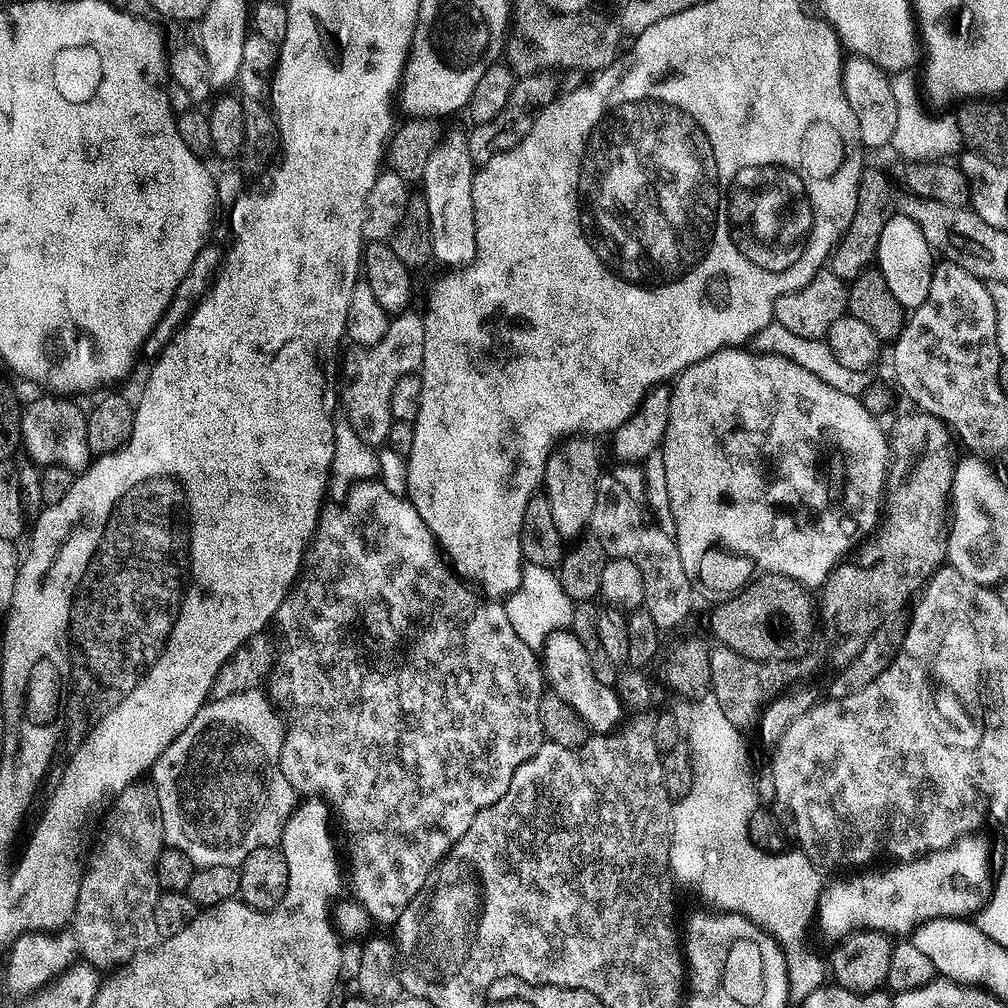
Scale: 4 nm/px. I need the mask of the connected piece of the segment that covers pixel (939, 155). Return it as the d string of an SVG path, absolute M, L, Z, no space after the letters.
M907 68L895 73L892 76L892 89L894 90L894 102L898 105L898 119L894 126L891 147L896 148L898 155L905 156L905 161L944 162L952 158L952 155L955 157L965 147L959 119L947 120L944 116L931 116L924 109L925 101L918 87L917 73L913 69Z

